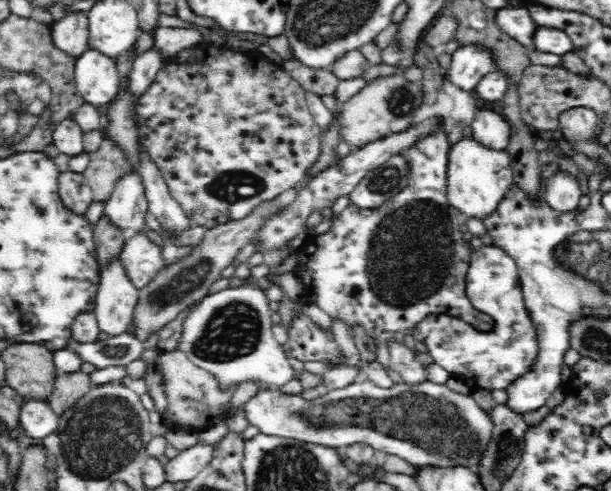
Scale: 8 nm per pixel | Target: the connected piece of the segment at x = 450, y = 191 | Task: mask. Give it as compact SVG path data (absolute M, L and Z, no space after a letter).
M462 137L451 146L447 168L447 199L452 207L468 218L484 220L495 213L504 196L513 186L511 156L502 150L482 146L471 137Z

